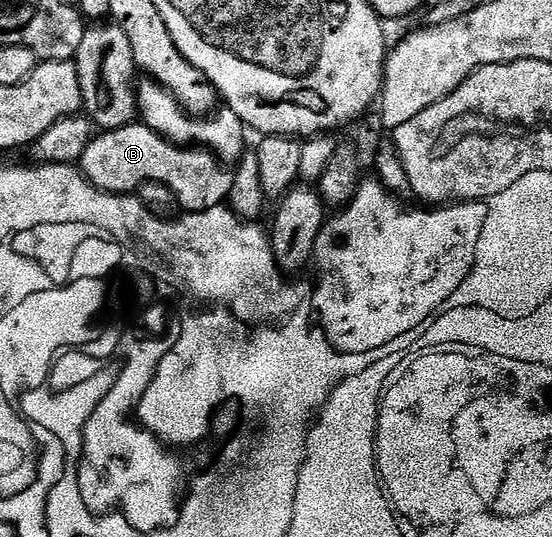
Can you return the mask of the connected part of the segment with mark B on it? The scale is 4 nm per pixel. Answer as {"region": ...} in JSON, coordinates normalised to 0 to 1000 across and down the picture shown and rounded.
{"region":[[[259,227],[230,231],[223,238],[201,244],[181,244],[165,261],[147,300],[147,318],[174,350],[203,361],[237,361],[257,343],[283,335],[288,343],[304,343],[321,363],[332,365],[332,380],[346,399],[364,399],[380,387],[399,385],[417,367],[426,330],[418,318],[400,304],[397,291],[382,279],[362,279],[353,272],[332,274],[312,266],[301,253],[290,251],[268,238]]]}

